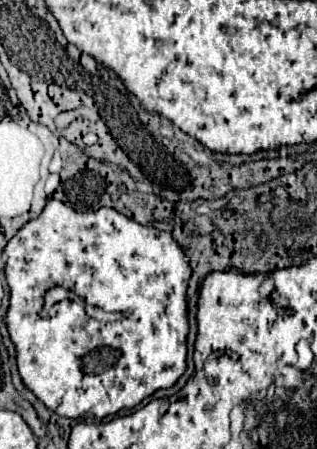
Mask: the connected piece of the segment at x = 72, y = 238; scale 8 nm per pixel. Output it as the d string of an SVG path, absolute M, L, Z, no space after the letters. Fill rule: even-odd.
M48 201L48 205L44 207L44 211L28 221L6 245L4 253L8 255L6 261L6 281L10 287L10 309L6 313L6 325L10 331L10 339L16 345L16 361L18 361L18 371L20 377L24 381L24 385L54 413L58 413L60 417L70 417L70 419L80 419L86 415L92 415L96 419L102 419L106 415L114 415L120 409L132 409L136 405L142 403L142 399L150 397L154 391L158 389L168 389L172 387L186 371L186 353L188 353L188 297L186 297L186 281L190 279L192 267L190 261L186 261L184 249L180 247L180 243L166 231L158 231L154 227L146 227L140 225L132 219L126 219L124 215L120 215L114 209L106 209L102 207L100 211L94 213L76 213L74 209L70 209L68 205L62 205L60 201ZM62 285L66 289L70 289L72 293L76 293L82 303L76 301L60 301L56 303L46 317L42 317L42 307L44 307L44 297L46 293L56 287Z

